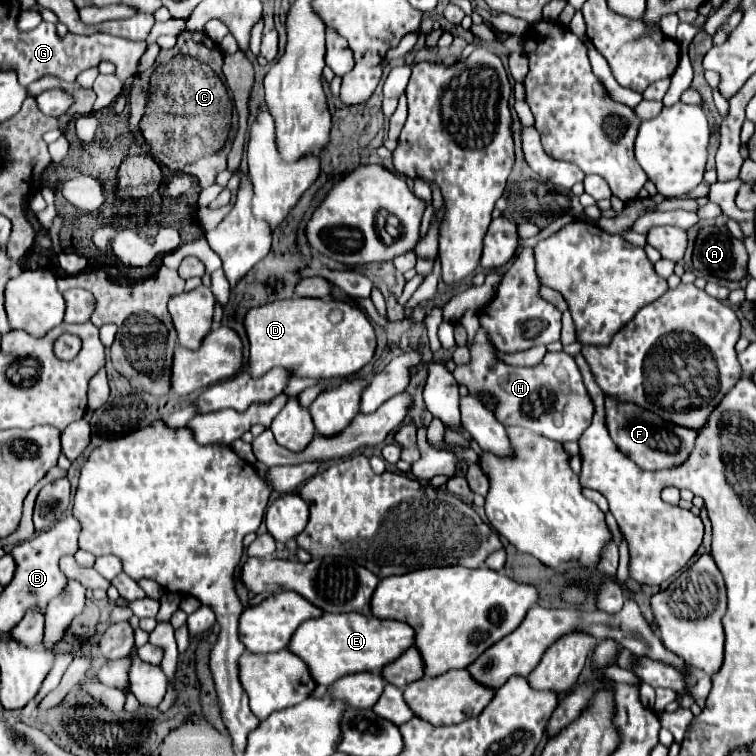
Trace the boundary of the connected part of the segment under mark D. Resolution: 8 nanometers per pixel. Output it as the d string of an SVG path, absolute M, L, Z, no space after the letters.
M292 297L250 311L244 319L250 341L250 375L264 375L274 367L290 367L296 377L350 377L366 367L376 353L374 323L354 303Z

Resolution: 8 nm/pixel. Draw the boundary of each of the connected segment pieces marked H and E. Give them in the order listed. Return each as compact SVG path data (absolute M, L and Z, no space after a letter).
M478 329L474 343L470 347L470 363L456 367L454 379L466 385L470 395L478 401L494 399L494 417L506 427L520 425L536 435L544 435L554 441L578 441L584 429L592 423L594 403L582 383L582 375L568 353L546 353L536 367L512 367L496 357L496 347L492 345L486 329Z
M356 612L326 613L322 619L302 623L288 649L308 663L318 685L330 687L344 675L384 669L414 645L414 635L414 629L402 621L386 621Z

